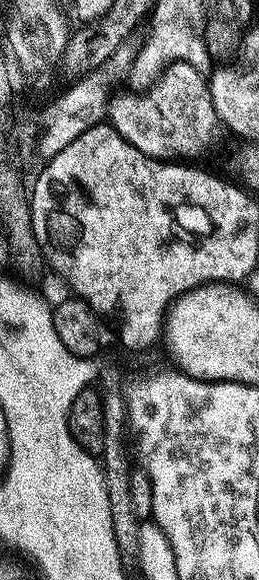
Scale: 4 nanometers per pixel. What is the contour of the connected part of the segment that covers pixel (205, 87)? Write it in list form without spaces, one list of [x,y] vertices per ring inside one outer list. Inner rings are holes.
[[[174,62],[168,65],[154,85],[142,94],[131,95],[135,96],[110,97],[109,120],[129,143],[146,156],[152,156],[154,160],[191,162],[195,160],[191,152],[199,152],[207,140],[216,143],[213,137],[207,136],[207,124],[221,124],[217,110],[211,112],[213,98],[209,80],[192,63]],[[207,116],[211,116],[211,120],[207,120]],[[199,132],[203,132],[203,136],[199,136]],[[199,140],[203,140],[203,144],[199,144]]]

